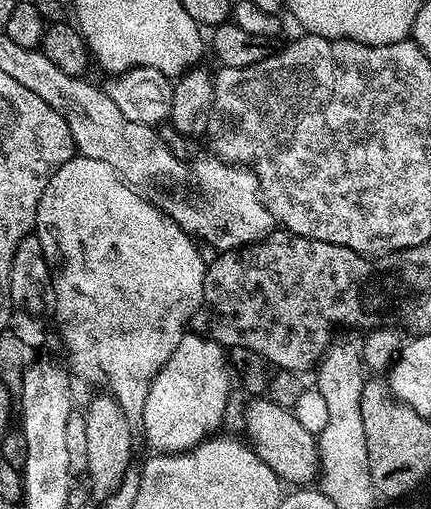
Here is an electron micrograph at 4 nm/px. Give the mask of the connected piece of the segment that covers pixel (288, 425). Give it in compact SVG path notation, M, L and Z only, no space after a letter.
M252 400L247 407L246 436L253 446L256 455L274 471L280 482L291 484L291 487L307 487L316 480L321 469L319 447L316 434L305 431L301 423L297 423L294 412L275 401Z

